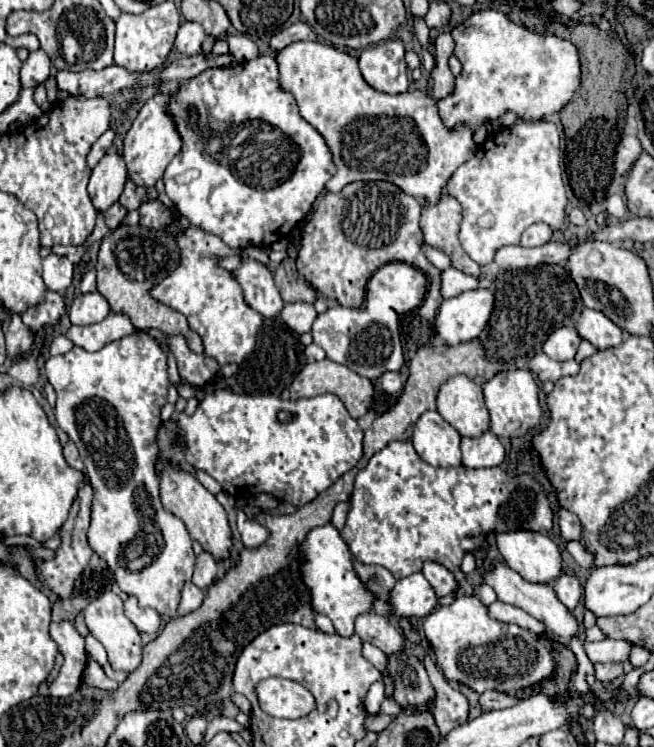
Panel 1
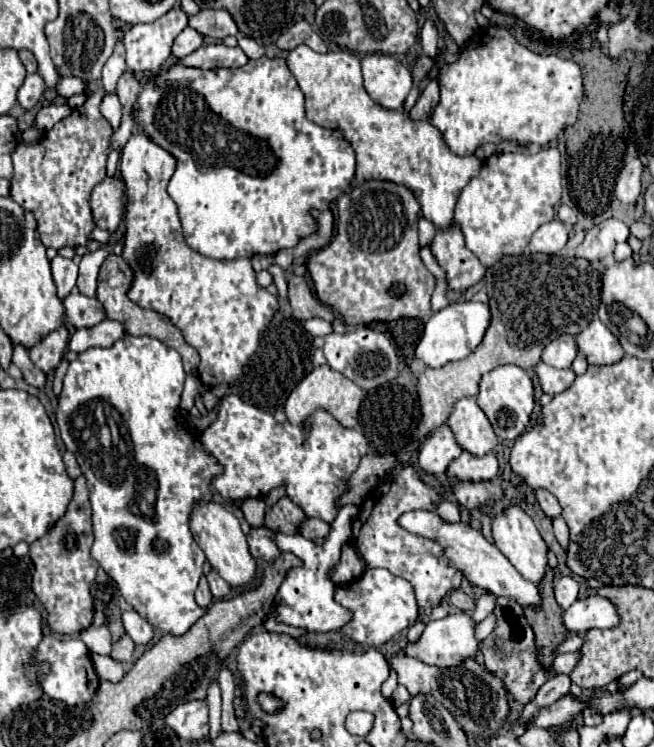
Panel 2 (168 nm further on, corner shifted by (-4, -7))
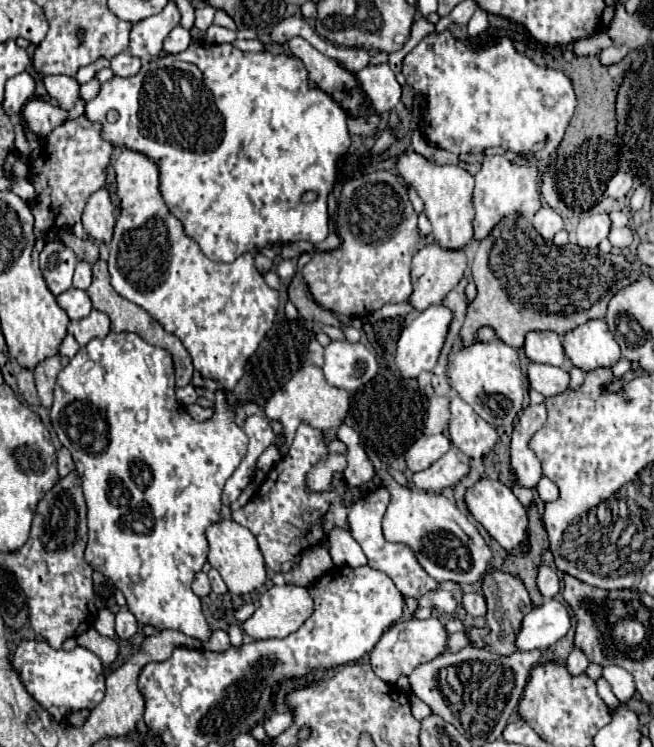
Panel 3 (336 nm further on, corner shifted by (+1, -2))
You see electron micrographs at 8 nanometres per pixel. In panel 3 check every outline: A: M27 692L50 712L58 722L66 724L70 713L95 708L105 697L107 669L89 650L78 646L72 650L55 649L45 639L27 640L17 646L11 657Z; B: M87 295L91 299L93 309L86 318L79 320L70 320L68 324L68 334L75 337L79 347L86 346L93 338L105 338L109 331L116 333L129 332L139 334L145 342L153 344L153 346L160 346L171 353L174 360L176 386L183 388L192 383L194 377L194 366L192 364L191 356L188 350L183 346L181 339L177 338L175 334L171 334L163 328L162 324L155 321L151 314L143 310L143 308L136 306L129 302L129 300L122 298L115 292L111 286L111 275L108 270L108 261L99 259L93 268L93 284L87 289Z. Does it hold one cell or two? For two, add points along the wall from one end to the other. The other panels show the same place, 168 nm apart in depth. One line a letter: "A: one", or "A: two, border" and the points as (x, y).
A: one
B: two, border (93, 309), (99, 309), (110, 319), (111, 330)

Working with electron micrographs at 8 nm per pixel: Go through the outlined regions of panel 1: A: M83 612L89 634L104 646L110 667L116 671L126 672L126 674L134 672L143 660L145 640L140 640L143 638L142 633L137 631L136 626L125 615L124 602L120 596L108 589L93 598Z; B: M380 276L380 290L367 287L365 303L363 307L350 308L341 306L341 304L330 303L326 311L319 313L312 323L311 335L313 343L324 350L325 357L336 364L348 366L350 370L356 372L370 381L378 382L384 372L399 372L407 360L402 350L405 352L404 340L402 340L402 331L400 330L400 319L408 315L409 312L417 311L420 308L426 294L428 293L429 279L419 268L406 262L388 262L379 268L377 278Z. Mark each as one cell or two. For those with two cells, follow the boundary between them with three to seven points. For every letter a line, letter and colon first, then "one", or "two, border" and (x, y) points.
A: one
B: one

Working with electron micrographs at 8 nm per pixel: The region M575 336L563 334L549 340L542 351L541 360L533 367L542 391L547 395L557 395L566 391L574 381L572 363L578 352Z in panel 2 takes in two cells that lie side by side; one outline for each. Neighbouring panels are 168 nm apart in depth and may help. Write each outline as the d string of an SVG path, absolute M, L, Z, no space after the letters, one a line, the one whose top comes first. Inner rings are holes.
M563 334L554 340L549 340L542 351L541 360L551 367L569 369L575 361L578 352L575 336Z
M540 360L533 369L536 372L540 386L542 386L542 391L547 395L553 396L566 391L574 381L574 373L571 368L551 367Z

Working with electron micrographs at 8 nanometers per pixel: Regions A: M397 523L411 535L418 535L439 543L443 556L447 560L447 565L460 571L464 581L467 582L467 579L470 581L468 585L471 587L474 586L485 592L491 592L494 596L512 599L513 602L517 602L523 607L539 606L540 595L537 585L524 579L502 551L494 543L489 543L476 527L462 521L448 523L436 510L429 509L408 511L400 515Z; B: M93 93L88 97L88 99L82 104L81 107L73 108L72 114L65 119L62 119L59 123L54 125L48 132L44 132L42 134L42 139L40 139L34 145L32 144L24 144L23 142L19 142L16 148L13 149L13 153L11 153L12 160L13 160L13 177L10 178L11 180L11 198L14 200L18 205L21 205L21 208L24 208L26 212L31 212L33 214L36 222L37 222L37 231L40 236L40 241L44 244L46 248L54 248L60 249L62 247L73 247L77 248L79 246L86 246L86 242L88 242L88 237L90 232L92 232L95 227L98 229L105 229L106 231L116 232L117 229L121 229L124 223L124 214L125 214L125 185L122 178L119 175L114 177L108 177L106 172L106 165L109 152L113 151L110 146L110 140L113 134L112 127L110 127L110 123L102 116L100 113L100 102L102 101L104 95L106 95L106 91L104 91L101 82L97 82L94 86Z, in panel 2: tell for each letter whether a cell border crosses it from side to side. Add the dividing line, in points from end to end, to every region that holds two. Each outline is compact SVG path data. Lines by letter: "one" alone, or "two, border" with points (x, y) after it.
A: one
B: two, border (106, 178), (93, 188), (88, 199), (95, 226)

